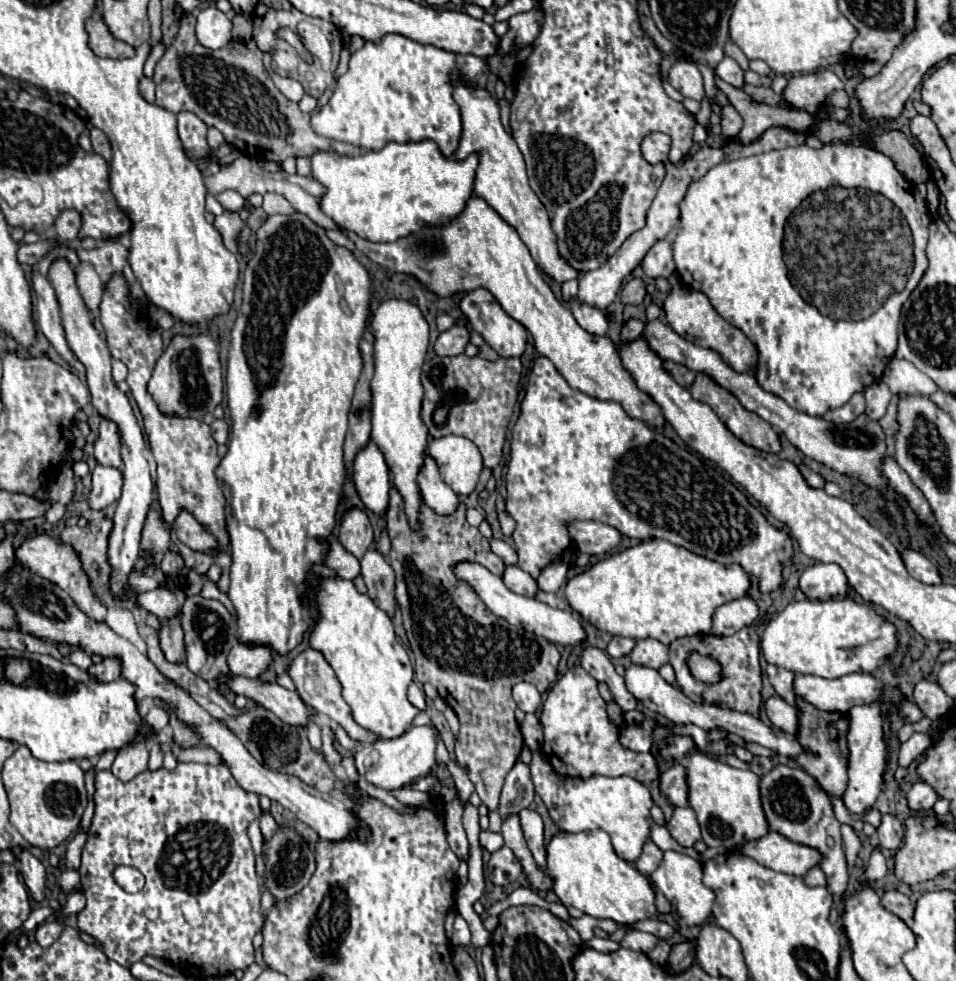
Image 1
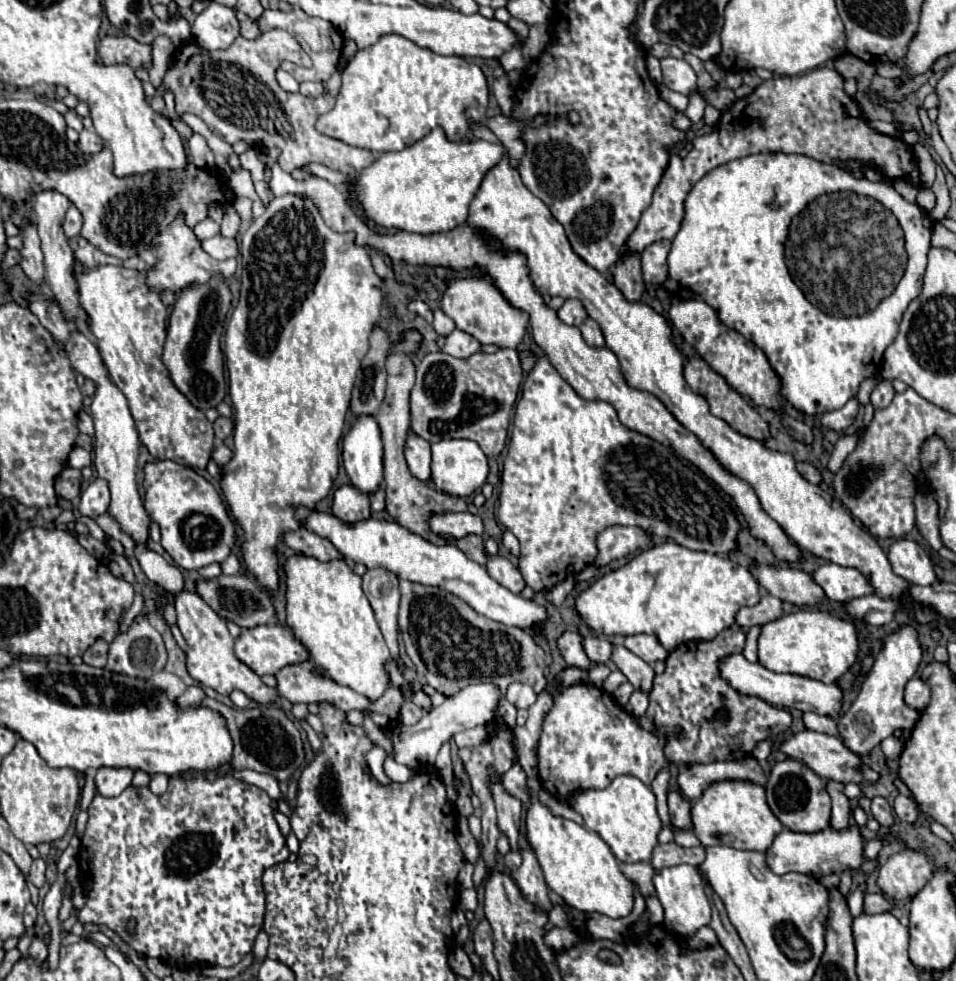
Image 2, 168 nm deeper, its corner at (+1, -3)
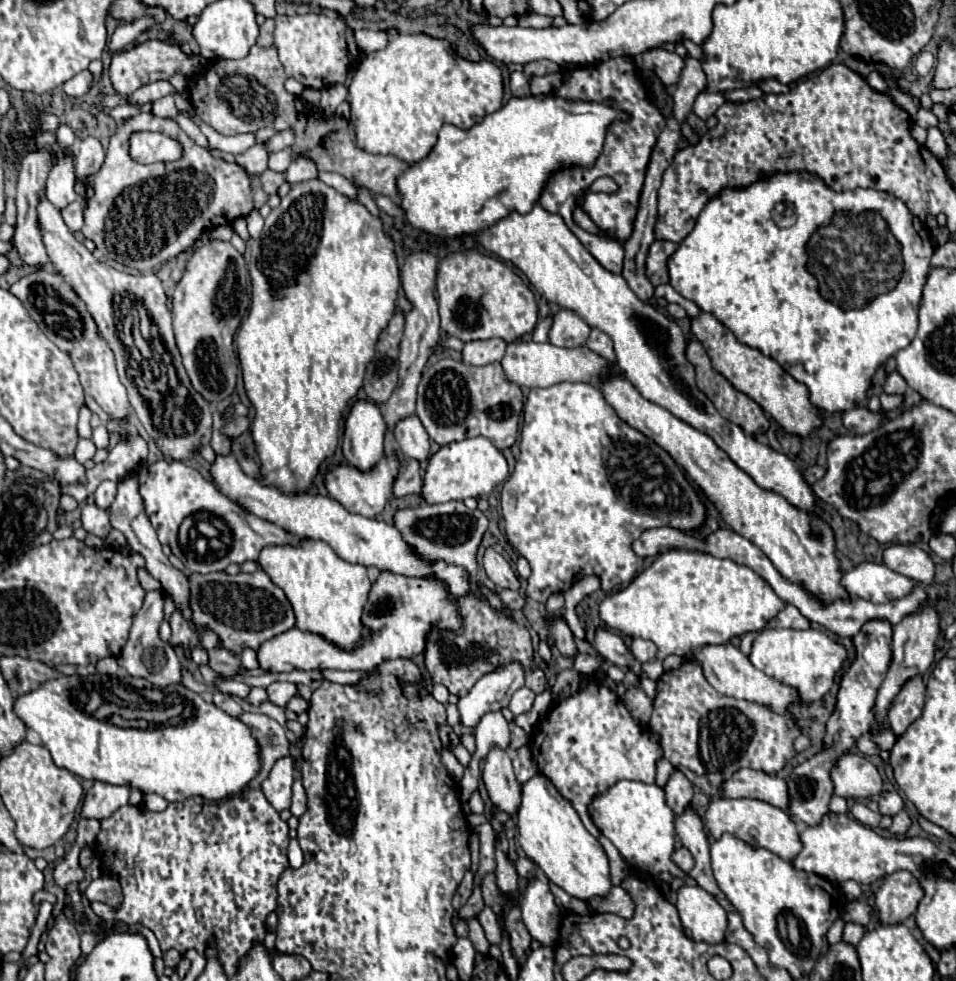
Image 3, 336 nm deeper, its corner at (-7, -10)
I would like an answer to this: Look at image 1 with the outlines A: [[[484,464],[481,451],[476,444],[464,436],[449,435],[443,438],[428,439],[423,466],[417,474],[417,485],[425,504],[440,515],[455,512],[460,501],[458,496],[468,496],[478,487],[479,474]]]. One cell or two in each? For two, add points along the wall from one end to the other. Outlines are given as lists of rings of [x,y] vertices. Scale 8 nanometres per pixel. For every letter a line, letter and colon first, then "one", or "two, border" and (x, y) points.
A: two, border (426, 453), (434, 460), (439, 477), (457, 497)

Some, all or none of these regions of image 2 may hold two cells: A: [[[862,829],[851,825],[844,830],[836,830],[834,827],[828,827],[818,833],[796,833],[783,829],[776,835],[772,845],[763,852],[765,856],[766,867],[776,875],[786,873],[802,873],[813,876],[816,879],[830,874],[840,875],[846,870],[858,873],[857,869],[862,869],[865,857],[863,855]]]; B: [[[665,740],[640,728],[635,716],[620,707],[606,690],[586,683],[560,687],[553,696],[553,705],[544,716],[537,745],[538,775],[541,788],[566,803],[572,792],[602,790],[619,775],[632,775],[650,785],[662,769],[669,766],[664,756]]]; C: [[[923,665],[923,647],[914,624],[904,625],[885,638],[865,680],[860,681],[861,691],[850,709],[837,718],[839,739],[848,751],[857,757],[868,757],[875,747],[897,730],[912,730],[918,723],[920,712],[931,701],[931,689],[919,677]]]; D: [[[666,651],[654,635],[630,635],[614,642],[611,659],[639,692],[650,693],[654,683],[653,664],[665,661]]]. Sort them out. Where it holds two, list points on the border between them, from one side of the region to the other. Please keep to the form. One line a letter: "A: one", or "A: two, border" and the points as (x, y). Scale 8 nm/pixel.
A: one
B: one
C: two, border (917, 675), (905, 685), (903, 698), (908, 705), (919, 712)
D: two, border (621, 641), (630, 651), (652, 666)

